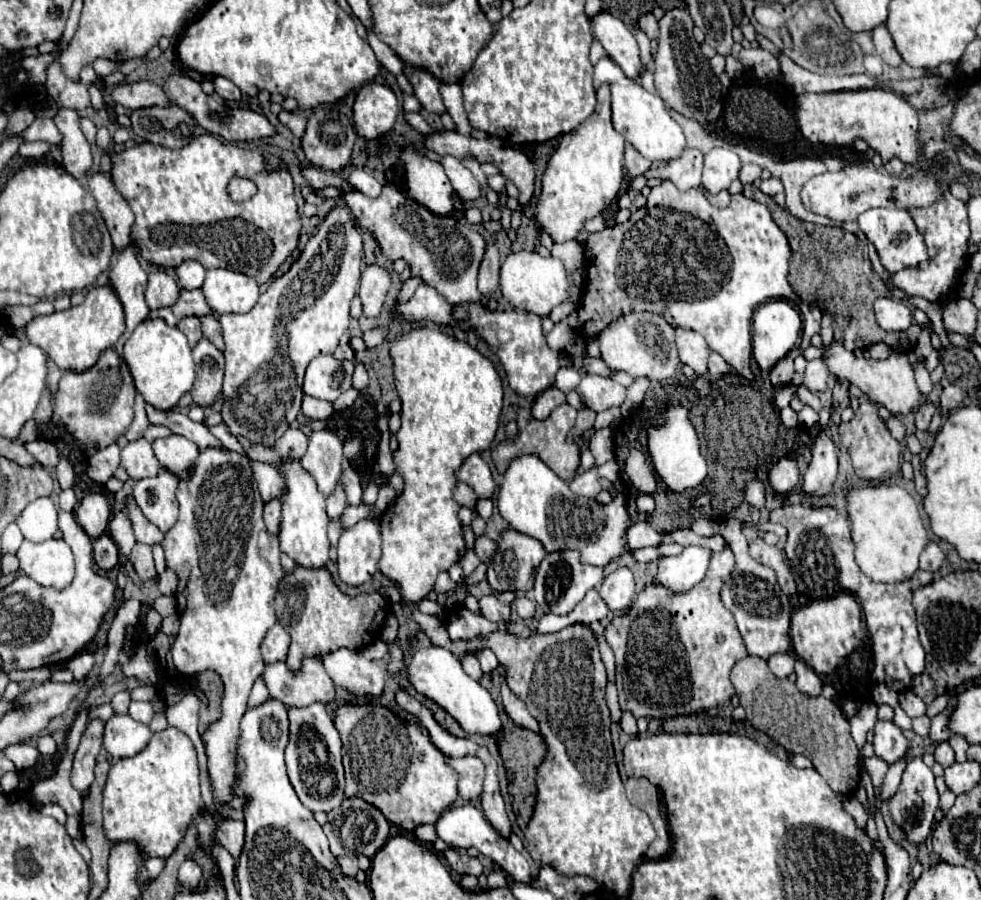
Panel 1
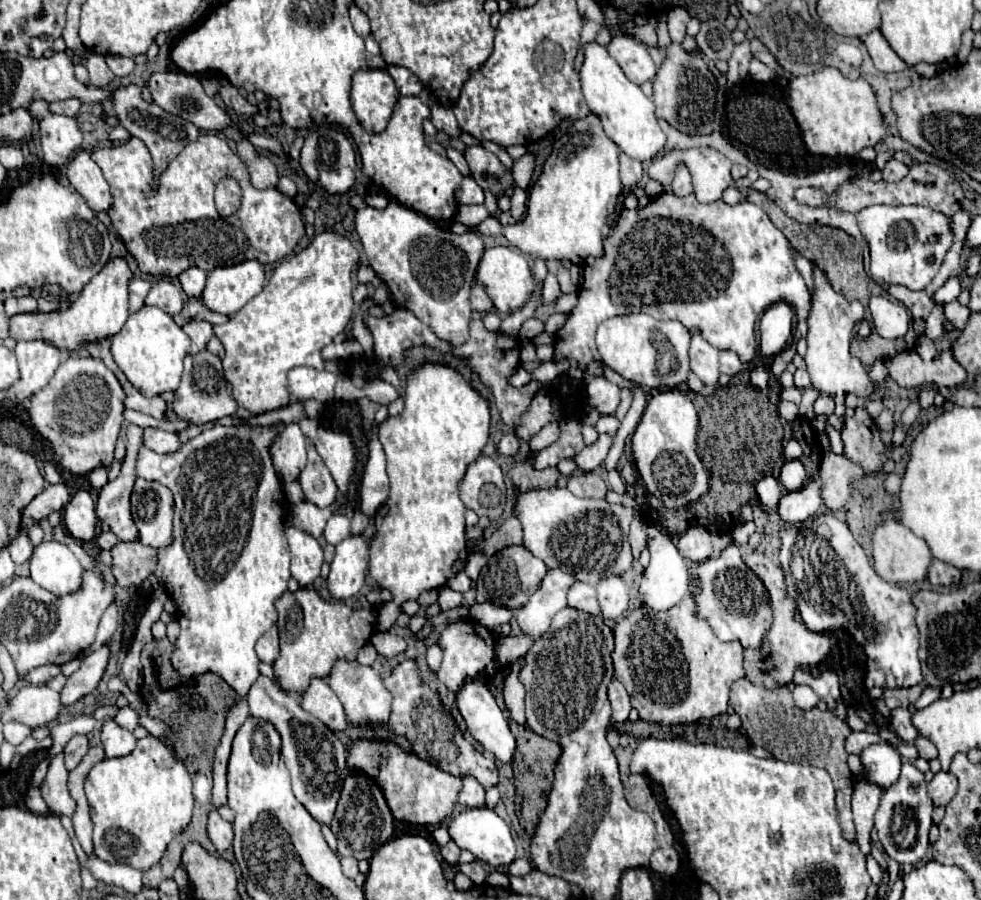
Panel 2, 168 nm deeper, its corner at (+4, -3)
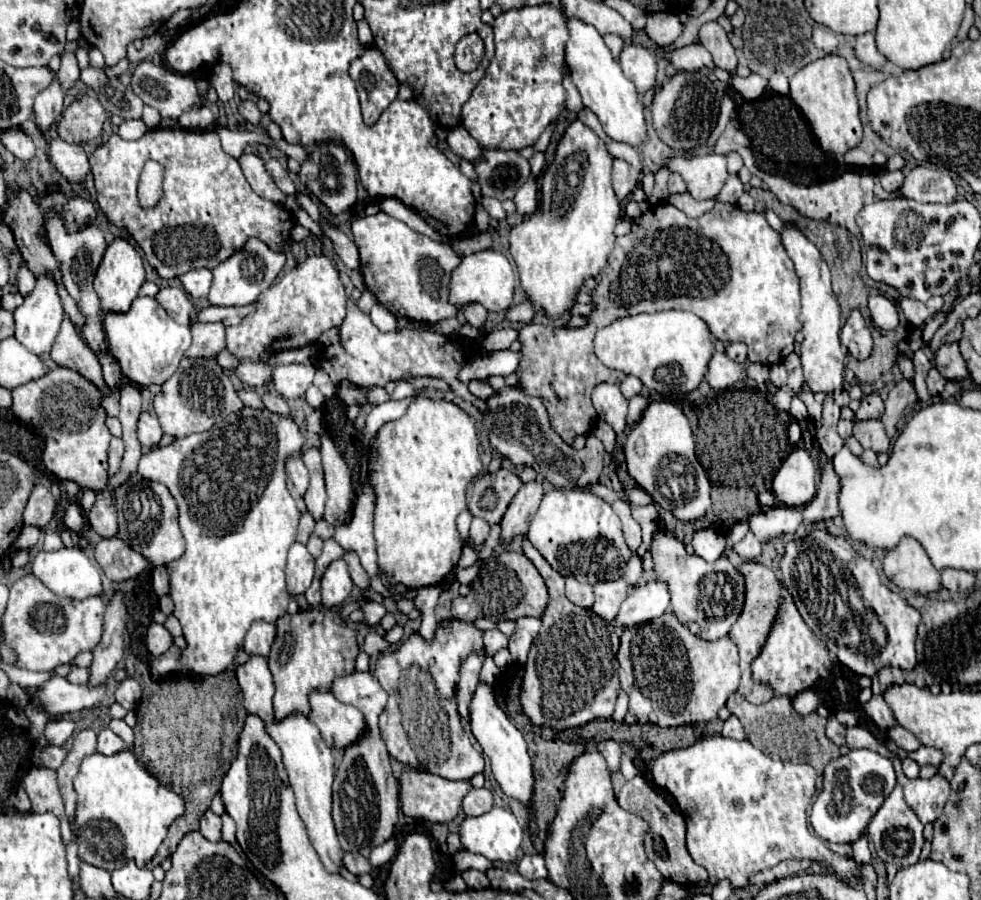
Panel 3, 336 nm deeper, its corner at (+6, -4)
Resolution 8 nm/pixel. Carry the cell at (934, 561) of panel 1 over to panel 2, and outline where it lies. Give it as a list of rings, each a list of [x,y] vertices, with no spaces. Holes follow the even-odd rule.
[[[933,560],[931,568],[929,568],[929,576],[927,580],[935,586],[951,586],[951,584],[959,584],[961,582],[961,570],[953,568],[941,560]]]

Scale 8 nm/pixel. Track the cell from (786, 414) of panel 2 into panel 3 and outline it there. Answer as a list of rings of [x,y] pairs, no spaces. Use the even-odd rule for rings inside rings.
[[[779,389],[773,395],[773,405],[777,407],[777,411],[789,411],[789,403],[791,403],[791,393],[785,389]]]

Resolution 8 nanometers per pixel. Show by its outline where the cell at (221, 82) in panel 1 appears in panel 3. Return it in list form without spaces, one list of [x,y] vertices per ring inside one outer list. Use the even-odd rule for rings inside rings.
[[[243,101],[243,103],[239,105],[239,113],[241,113],[249,123],[253,123],[253,125],[259,123],[261,113],[259,113],[259,109],[257,109],[257,105],[255,105],[253,101]]]

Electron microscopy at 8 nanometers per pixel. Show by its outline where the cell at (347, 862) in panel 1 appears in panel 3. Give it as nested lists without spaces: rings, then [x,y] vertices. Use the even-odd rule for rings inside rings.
[[[345,853],[343,865],[345,865],[347,871],[351,871],[353,875],[357,876],[369,874],[372,871],[368,859],[363,857],[360,853]]]

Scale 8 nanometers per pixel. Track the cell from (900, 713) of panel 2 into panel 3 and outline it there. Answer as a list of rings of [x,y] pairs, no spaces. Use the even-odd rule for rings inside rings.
[[[873,695],[871,701],[869,701],[867,705],[863,705],[863,709],[865,709],[867,715],[869,715],[879,727],[883,727],[883,729],[891,729],[891,727],[897,725],[897,719],[895,719],[891,707],[889,707],[887,701],[885,701],[883,697],[879,697],[879,695]]]

